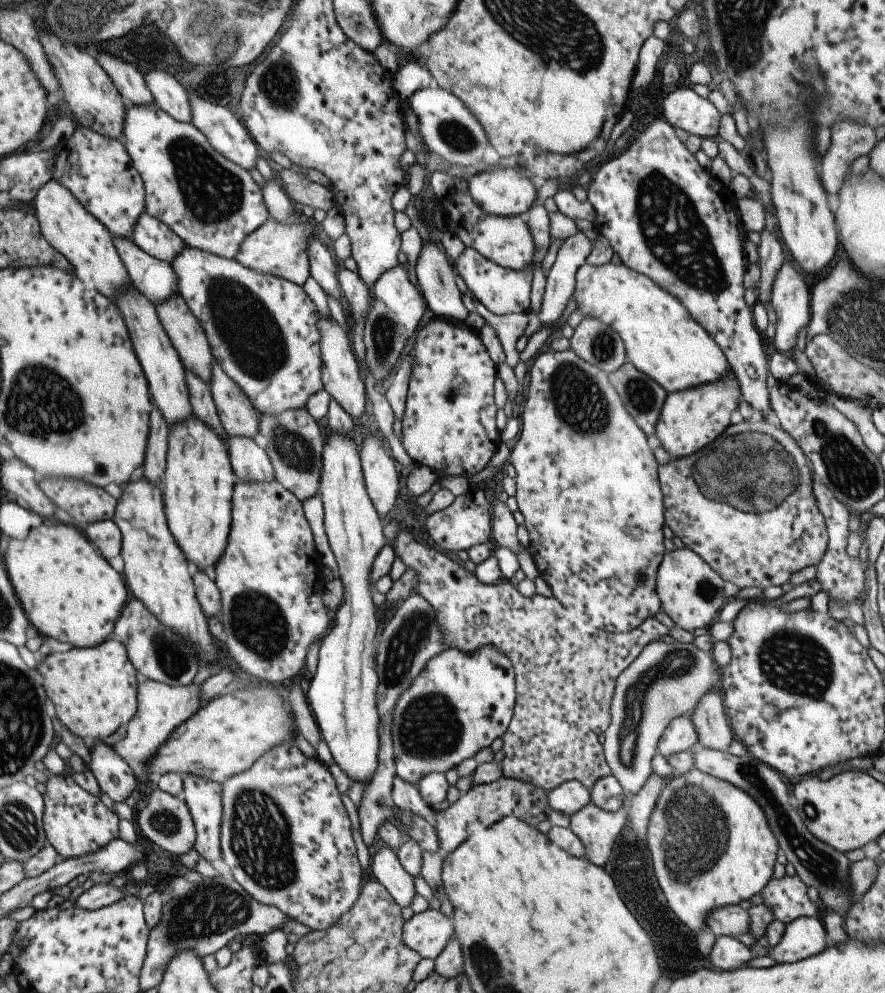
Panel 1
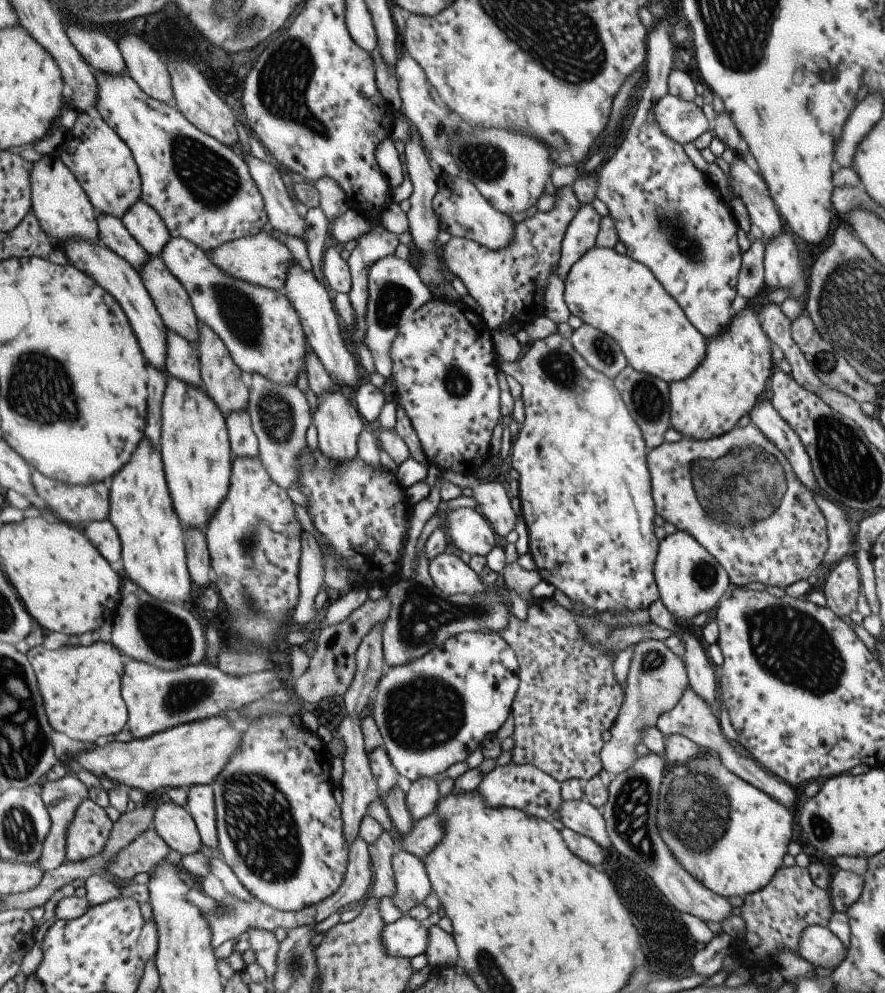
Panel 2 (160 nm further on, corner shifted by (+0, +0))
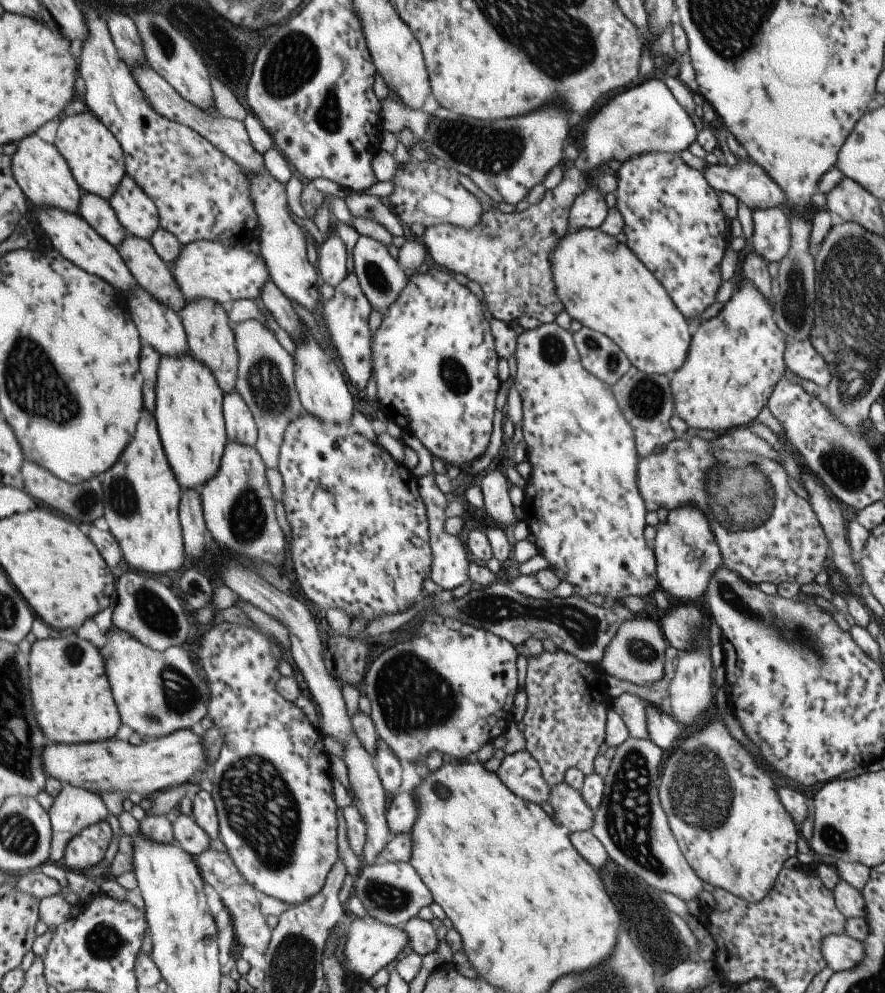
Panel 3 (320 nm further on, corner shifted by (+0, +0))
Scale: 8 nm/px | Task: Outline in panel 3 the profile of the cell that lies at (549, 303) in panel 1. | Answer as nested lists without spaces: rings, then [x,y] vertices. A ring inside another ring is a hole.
[[[587,187],[575,197],[568,212],[568,230],[576,231],[581,227],[599,227],[605,218],[604,193],[595,187]]]

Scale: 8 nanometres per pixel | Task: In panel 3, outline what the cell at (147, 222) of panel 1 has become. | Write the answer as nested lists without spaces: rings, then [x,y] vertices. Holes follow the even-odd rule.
[[[125,175],[120,187],[109,202],[115,209],[121,224],[129,233],[149,239],[160,226],[160,211],[156,202],[129,175]]]

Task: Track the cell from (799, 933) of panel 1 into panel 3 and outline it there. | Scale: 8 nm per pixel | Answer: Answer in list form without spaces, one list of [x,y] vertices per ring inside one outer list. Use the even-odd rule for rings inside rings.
[[[828,935],[820,946],[826,965],[835,971],[849,970],[864,958],[861,941],[848,935]]]

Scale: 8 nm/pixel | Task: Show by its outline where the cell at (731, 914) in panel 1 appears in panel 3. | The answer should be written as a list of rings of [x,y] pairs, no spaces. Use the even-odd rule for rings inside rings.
[[[628,735],[615,747],[607,772],[602,777],[602,799],[593,811],[590,831],[615,864],[643,879],[650,887],[670,892],[685,902],[697,899],[703,882],[681,854],[661,808],[658,799],[661,756],[661,748],[648,738],[638,739]]]

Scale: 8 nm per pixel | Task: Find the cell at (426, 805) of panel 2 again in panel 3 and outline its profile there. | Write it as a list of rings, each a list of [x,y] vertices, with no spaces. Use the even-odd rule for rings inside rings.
[[[399,792],[386,809],[385,822],[390,836],[409,833],[416,817],[414,793]]]

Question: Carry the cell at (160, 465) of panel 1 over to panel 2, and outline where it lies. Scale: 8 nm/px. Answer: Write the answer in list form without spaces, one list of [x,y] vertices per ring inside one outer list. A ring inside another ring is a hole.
[[[149,366],[149,434],[153,444],[161,442],[161,404],[168,383],[168,374],[156,366]]]

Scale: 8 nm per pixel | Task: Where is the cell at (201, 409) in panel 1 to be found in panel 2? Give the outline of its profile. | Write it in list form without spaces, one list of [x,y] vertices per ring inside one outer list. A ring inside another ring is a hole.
[[[169,328],[167,344],[166,370],[185,383],[203,387],[202,368],[195,344]]]

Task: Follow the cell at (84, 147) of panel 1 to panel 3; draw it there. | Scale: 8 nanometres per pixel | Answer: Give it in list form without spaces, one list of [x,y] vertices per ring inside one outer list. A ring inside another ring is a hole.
[[[91,110],[62,118],[57,129],[55,146],[68,159],[72,173],[84,191],[111,200],[126,174],[126,156],[120,139]]]

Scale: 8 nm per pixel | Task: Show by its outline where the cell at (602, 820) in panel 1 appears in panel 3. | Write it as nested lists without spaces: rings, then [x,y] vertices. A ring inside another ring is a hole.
[[[564,780],[550,787],[548,802],[554,822],[569,832],[590,830],[593,811],[585,804],[580,792]]]

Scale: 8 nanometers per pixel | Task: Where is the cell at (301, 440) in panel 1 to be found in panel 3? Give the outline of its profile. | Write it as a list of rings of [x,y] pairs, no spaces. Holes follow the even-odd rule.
[[[246,319],[233,324],[236,332],[237,348],[239,353],[237,392],[245,399],[245,404],[252,414],[256,426],[255,448],[260,452],[264,462],[269,468],[276,469],[278,463],[278,450],[290,420],[303,413],[298,394],[294,387],[294,366],[292,356],[280,345],[275,335],[256,319]]]

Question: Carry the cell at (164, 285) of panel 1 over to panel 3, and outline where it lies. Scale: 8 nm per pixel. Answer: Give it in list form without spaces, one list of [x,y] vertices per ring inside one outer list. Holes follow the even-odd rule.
[[[84,191],[81,197],[79,215],[117,248],[128,233],[109,200],[98,194]]]

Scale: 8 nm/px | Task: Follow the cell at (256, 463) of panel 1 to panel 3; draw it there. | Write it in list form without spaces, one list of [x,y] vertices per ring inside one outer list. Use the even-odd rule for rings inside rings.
[[[229,393],[224,400],[224,417],[231,441],[254,446],[256,426],[245,399],[237,393]]]

